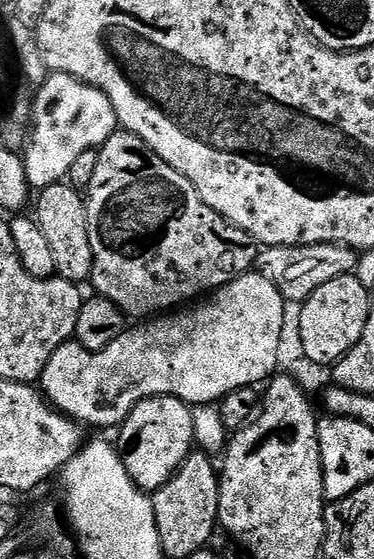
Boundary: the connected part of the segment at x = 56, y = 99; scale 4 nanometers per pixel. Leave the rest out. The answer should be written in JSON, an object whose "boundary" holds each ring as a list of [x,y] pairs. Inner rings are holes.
{"boundary":[[[60,72],[50,73],[36,93],[29,108],[29,124],[31,129],[21,159],[28,185],[35,190],[60,183],[80,154],[102,148],[117,131],[115,114],[105,94]]]}

